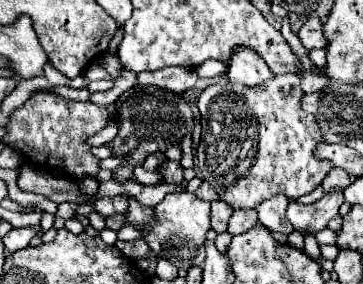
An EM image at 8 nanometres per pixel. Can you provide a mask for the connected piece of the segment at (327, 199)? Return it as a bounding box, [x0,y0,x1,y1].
[287,189,345,237]

